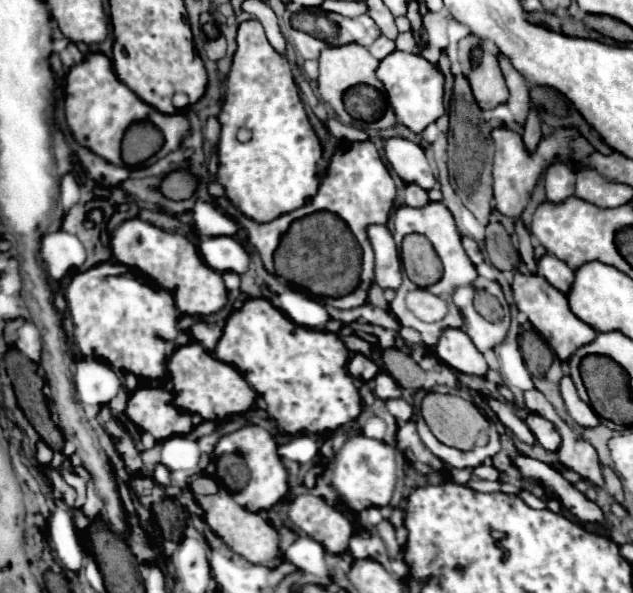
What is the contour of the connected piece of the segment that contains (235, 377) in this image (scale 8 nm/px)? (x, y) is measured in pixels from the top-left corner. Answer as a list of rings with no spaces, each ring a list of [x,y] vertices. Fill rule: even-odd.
[[[199,342],[177,348],[169,358],[167,368],[173,378],[175,406],[191,414],[201,414],[203,420],[223,420],[229,414],[247,412],[255,402],[255,392],[245,382],[245,378],[237,374],[233,366],[215,360]]]

